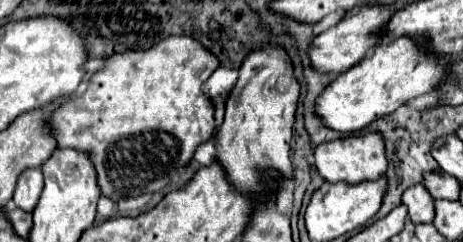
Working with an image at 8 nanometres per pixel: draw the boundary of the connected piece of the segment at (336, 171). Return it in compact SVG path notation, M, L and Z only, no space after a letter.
M365 133L365 135L349 135L345 139L337 139L331 143L321 143L315 147L315 165L325 177L325 181L349 181L349 183L361 183L367 179L377 179L387 169L387 157L385 157L385 139L381 133Z

